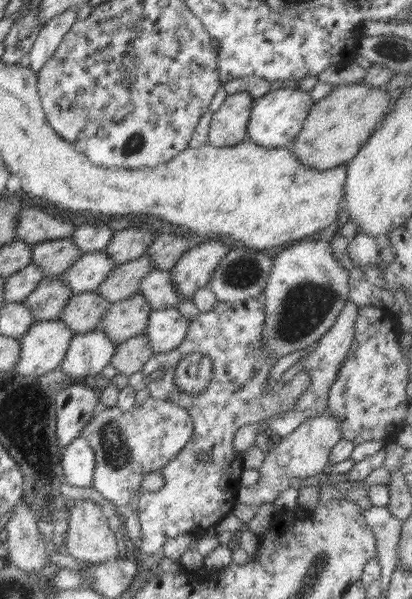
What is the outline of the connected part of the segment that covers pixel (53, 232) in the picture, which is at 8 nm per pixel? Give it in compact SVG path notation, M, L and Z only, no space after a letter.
M26 201L19 213L16 239L33 246L46 240L70 238L75 228L72 222L50 216Z

